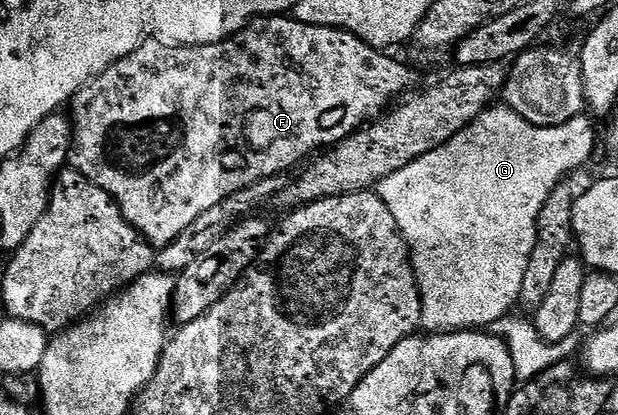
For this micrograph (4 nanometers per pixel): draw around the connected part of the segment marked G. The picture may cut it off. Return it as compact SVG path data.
M504 106L490 107L483 113L478 120L474 120L469 127L464 128L454 140L449 140L439 150L435 150L431 154L427 154L423 158L419 158L415 162L411 162L411 166L403 166L403 170L399 170L395 174L391 174L387 179L382 180L379 185L379 195L383 198L383 202L387 206L387 210L391 210L391 214L395 214L395 222L399 226L401 236L405 239L405 243L409 245L409 254L413 262L413 272L417 276L417 285L421 291L421 328L426 333L436 334L439 332L460 332L462 330L485 330L492 326L495 322L499 322L499 318L510 315L518 307L517 299L519 298L519 286L523 286L523 273L527 271L527 262L531 262L531 254L535 250L535 242L537 241L537 219L539 218L539 210L543 210L543 202L547 202L547 198L551 194L551 190L555 190L555 186L560 180L564 180L570 175L571 170L581 170L586 167L585 163L593 156L593 124L594 121L588 115L582 114L571 118L571 122L563 122L554 128L540 128L531 122L527 122L519 114L515 114L513 109Z

